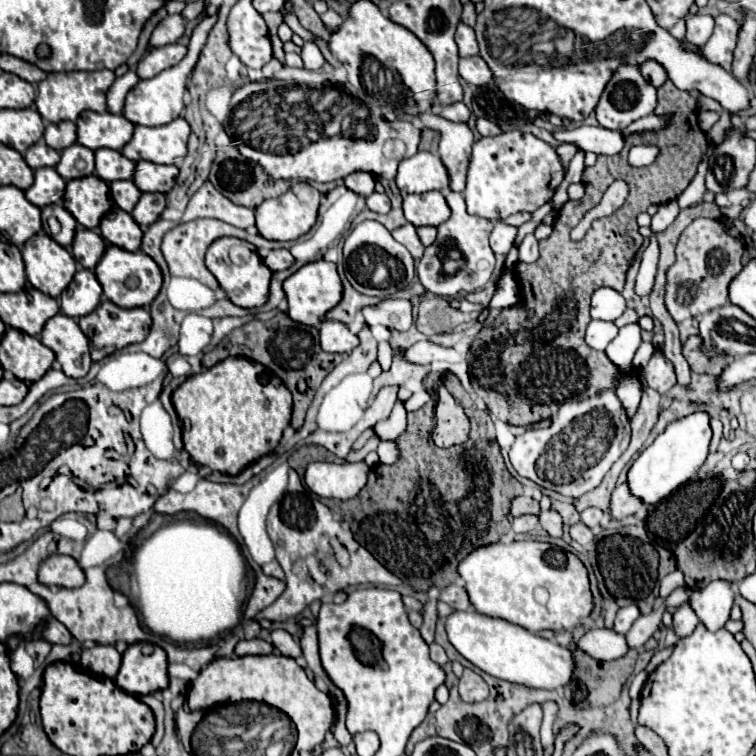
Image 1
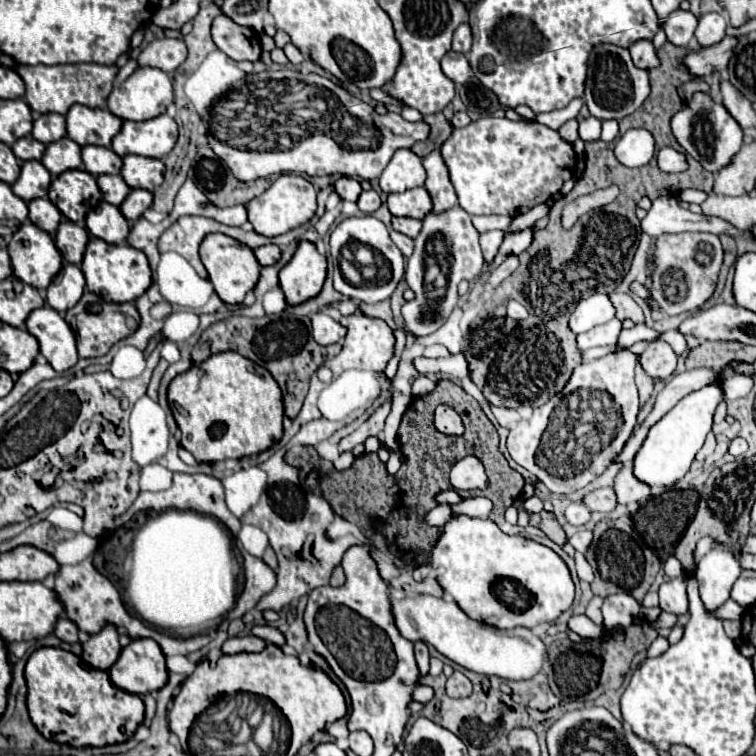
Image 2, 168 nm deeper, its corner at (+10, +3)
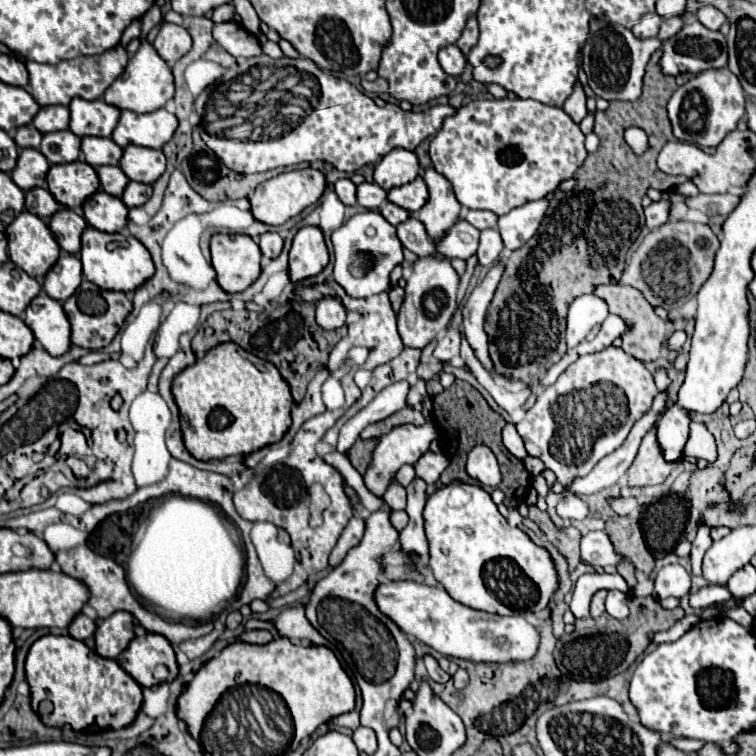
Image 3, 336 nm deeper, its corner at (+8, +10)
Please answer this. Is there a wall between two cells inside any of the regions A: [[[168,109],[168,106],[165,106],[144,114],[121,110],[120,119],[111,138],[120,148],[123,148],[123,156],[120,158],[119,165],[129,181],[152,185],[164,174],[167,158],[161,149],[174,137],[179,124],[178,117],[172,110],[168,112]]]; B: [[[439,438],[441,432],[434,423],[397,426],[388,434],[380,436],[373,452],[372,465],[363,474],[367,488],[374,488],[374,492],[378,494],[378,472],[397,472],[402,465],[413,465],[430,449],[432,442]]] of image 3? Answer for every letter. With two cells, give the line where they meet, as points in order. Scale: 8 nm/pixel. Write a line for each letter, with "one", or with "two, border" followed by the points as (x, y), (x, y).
A: two, border (123, 148), (128, 144), (135, 144), (160, 149)
B: one

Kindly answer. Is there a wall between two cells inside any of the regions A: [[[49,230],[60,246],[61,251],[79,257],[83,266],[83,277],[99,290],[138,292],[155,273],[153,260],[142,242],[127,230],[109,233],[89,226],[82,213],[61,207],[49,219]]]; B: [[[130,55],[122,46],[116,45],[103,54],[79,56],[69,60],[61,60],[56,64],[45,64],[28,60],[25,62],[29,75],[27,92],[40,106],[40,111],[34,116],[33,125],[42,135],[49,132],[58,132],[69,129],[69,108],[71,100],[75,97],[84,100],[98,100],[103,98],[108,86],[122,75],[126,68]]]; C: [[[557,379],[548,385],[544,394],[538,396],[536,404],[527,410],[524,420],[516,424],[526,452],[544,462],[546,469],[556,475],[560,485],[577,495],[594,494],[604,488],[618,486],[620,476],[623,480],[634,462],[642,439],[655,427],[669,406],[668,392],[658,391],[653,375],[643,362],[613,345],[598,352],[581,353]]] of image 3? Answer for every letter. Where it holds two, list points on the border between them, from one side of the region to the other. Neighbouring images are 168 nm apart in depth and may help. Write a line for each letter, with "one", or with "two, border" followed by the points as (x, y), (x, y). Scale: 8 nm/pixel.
A: two, border (88, 226), (81, 233), (78, 255)
B: two, border (67, 106), (50, 104), (40, 107)
C: two, border (658, 391), (650, 406), (629, 429), (623, 442), (587, 474), (576, 477), (568, 487)

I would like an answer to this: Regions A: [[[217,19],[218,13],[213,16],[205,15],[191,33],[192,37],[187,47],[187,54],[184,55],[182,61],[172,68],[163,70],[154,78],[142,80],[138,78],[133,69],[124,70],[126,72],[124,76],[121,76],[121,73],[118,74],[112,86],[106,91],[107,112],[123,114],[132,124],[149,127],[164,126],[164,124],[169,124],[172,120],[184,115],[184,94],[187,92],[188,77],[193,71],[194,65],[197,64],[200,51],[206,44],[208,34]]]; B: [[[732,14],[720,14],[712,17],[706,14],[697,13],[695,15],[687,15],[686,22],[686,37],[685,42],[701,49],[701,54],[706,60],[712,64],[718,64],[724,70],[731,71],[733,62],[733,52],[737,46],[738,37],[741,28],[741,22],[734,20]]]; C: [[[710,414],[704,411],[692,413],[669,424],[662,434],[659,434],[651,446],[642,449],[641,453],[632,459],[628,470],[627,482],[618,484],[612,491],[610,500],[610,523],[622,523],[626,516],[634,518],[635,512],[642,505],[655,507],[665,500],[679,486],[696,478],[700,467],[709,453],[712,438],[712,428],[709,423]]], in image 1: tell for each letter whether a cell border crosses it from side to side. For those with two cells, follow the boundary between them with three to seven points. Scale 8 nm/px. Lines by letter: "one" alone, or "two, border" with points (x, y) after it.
A: two, border (141, 79), (125, 95), (123, 113)
B: two, border (715, 17), (712, 33), (701, 48)
C: two, border (627, 482), (628, 490), (643, 503)

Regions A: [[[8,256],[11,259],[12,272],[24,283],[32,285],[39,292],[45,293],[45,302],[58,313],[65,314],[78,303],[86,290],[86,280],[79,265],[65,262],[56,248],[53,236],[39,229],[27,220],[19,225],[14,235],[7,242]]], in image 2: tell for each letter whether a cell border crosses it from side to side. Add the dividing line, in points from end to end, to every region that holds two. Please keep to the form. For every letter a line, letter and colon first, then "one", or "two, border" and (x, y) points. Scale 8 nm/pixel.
A: two, border (64, 261), (49, 282), (45, 293)

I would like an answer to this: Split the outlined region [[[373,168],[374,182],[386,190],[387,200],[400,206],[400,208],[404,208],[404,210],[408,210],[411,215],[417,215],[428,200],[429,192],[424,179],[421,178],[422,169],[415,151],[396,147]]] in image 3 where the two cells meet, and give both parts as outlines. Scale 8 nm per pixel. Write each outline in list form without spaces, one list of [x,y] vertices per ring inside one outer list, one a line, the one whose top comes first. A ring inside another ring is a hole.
[[[395,148],[373,166],[373,179],[386,193],[392,188],[408,184],[421,175],[422,169],[415,151]]]
[[[418,175],[416,180],[403,186],[397,186],[387,192],[387,200],[408,210],[411,215],[417,215],[424,203],[428,200],[429,192],[424,179]]]

